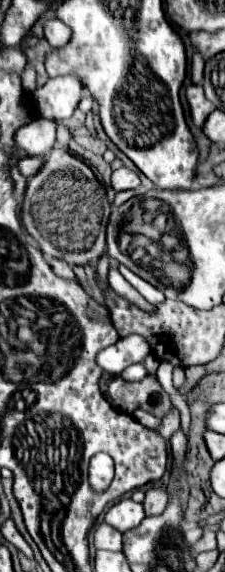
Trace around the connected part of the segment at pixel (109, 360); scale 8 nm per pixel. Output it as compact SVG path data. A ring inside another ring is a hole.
M129 335L119 339L115 345L103 349L103 353L97 355L99 365L107 373L121 373L125 367L133 363L141 363L149 353L149 345L141 335Z

